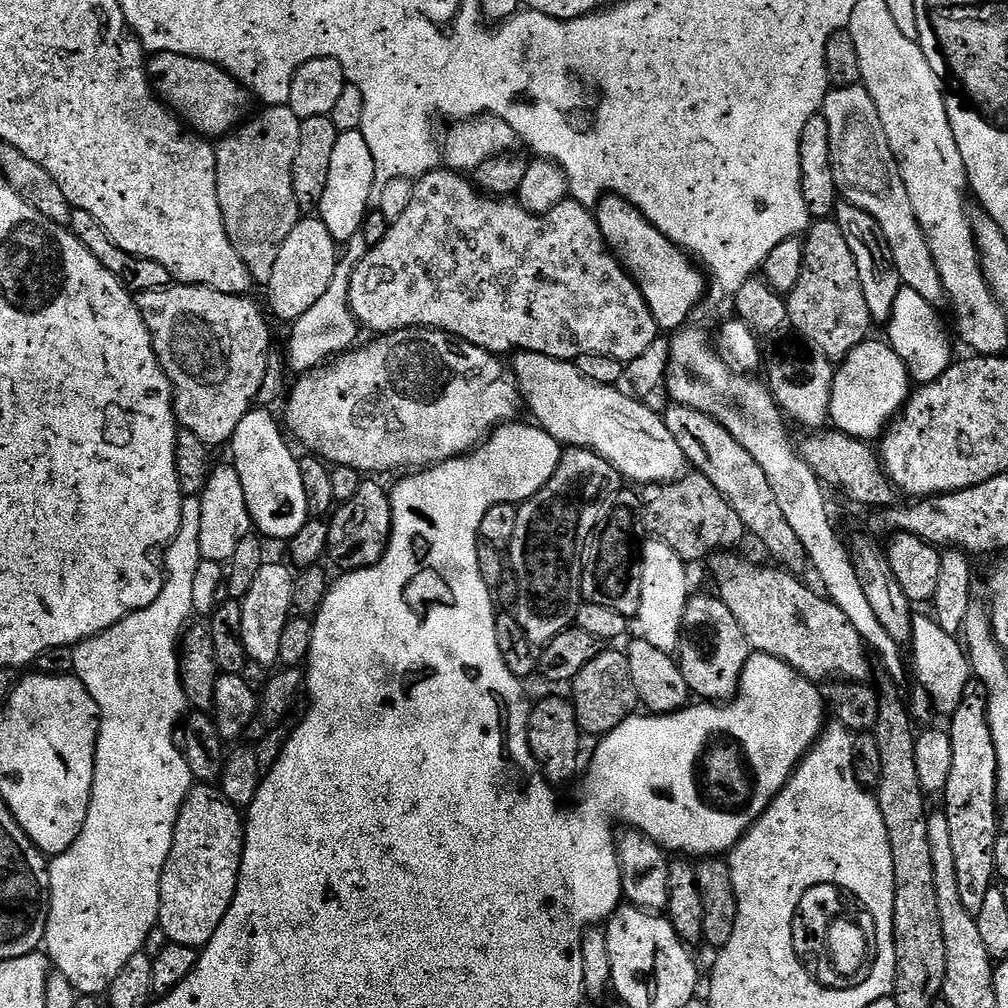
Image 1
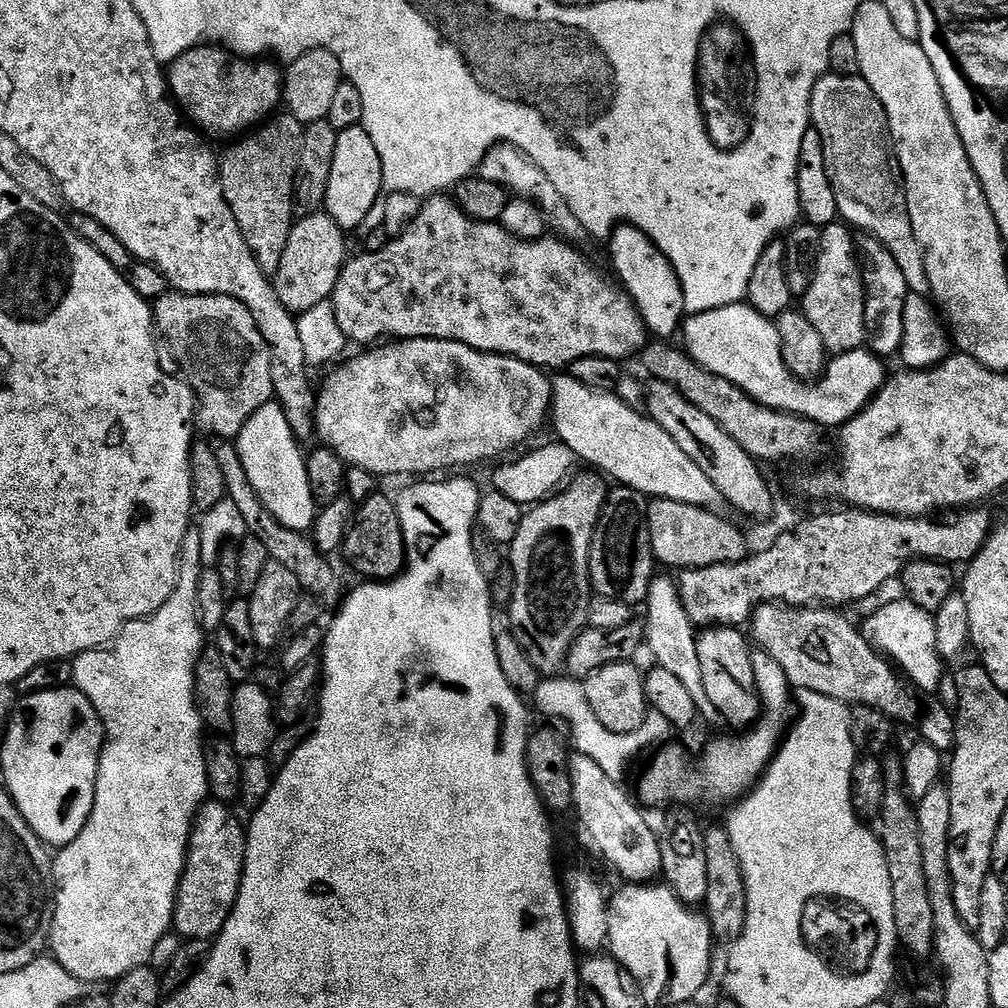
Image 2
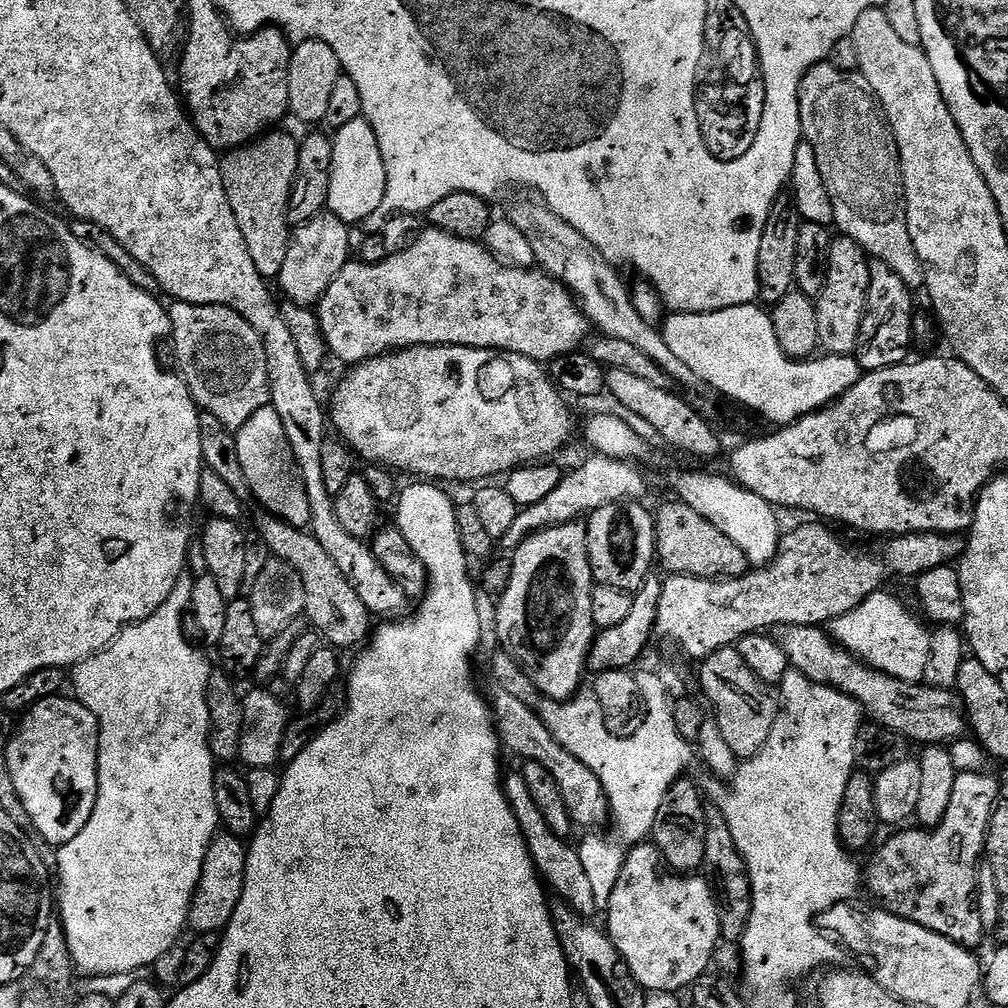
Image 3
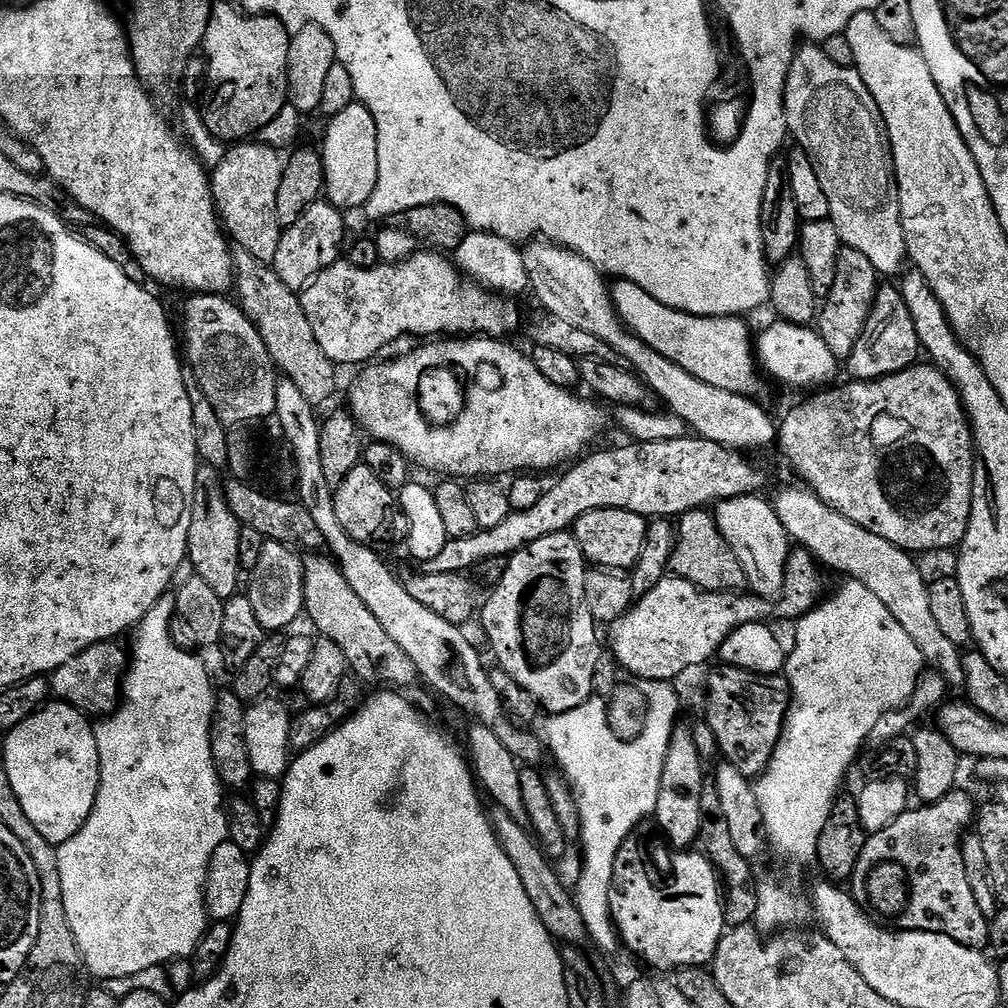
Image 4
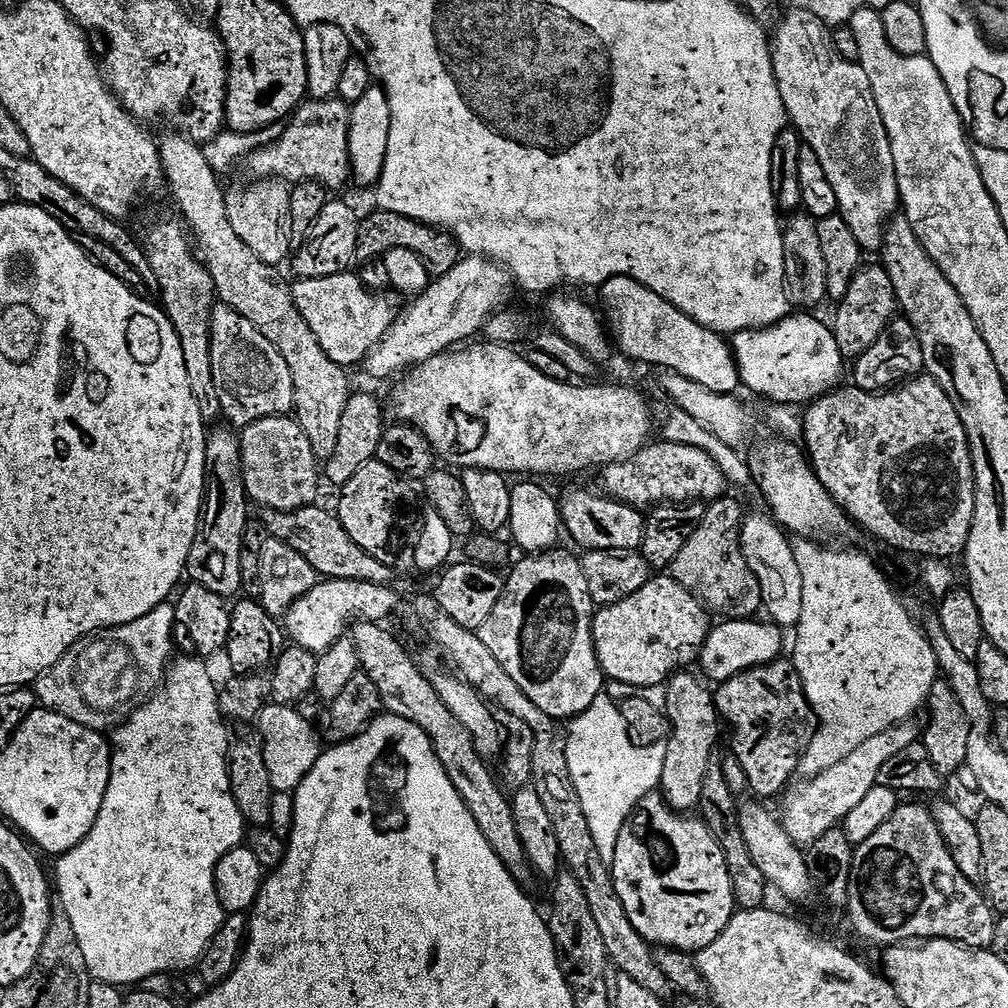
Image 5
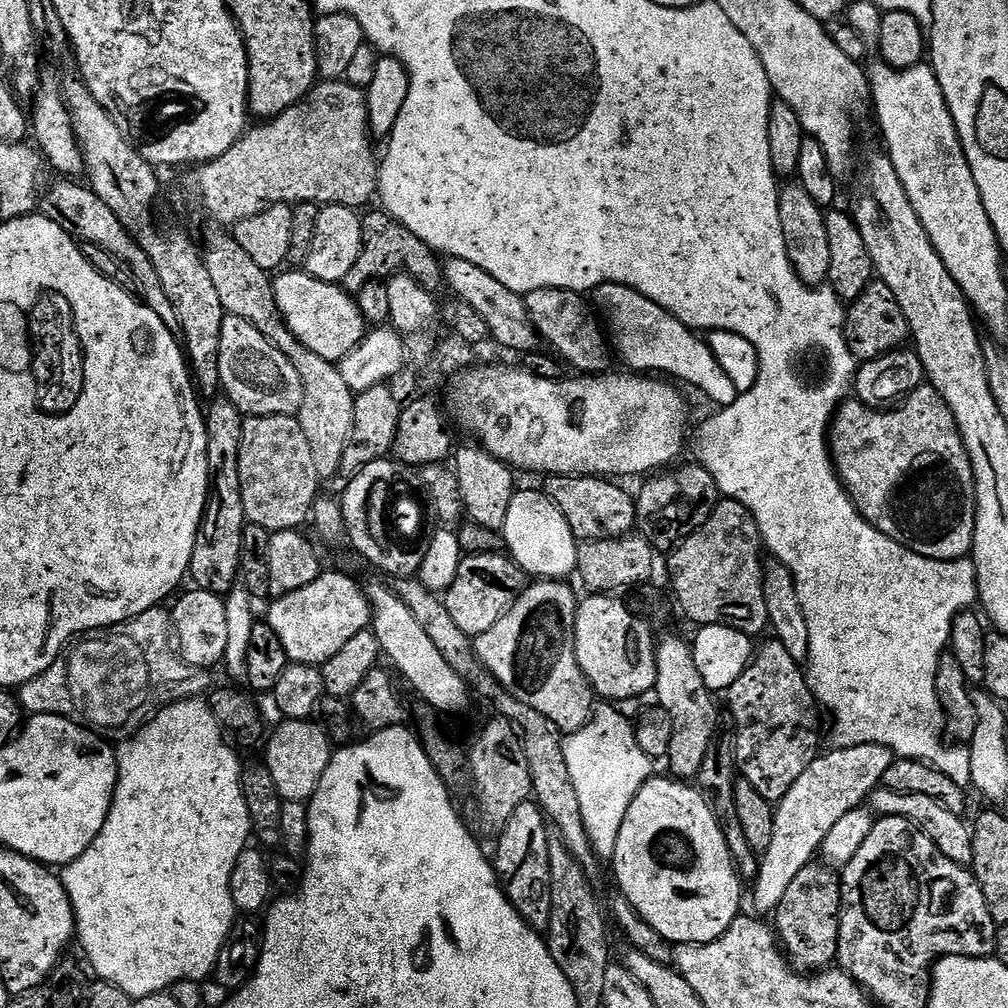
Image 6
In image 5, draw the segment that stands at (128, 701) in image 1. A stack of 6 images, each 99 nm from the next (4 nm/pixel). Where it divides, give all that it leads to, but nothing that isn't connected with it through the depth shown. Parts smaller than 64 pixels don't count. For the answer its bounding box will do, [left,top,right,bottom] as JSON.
[54,659,246,986]

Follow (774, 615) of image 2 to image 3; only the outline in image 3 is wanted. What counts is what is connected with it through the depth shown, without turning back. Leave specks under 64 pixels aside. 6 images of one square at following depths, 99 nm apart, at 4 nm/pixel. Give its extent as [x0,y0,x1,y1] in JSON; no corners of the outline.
[778,626,969,746]

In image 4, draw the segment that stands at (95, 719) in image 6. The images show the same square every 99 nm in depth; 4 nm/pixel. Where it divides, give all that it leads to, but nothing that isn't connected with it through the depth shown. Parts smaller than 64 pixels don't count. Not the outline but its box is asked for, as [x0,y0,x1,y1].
[51,642,130,718]

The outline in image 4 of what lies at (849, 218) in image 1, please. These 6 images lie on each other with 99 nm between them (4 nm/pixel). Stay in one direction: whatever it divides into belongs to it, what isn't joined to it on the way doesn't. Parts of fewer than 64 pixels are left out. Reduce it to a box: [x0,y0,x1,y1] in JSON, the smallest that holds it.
[846,287,922,382]

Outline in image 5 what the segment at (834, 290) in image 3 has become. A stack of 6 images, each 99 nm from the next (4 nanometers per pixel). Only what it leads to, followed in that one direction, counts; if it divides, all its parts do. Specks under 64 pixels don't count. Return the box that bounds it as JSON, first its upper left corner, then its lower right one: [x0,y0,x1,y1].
[830,263,898,362]

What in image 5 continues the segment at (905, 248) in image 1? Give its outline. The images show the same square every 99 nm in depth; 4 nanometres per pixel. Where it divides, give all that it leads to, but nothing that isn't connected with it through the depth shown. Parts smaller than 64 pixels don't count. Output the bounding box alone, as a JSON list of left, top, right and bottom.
[770,10,901,253]

